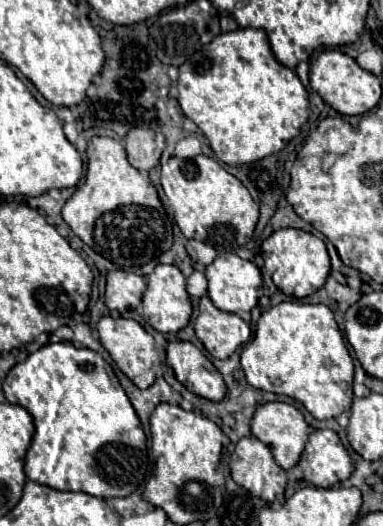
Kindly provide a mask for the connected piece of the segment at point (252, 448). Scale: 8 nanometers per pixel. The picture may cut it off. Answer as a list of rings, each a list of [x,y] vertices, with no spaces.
[[[243,437],[235,445],[229,467],[237,485],[267,503],[285,491],[287,473],[275,463],[271,449],[257,437]]]

